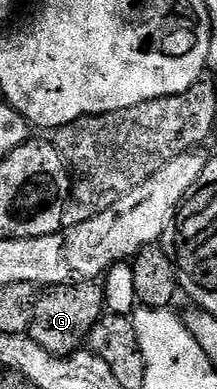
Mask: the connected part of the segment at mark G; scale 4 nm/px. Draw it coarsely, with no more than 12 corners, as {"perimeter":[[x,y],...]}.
{"perimeter":[[98,282],[39,296],[29,338],[74,355],[105,314]]}

